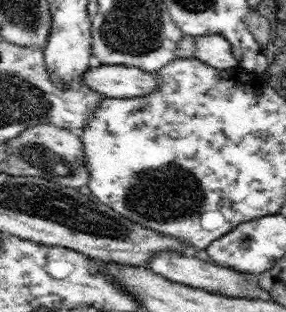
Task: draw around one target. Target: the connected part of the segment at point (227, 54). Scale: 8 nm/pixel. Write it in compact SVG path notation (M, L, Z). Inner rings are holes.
M201 35L195 38L195 57L213 69L227 70L239 66L239 61L231 53L234 42L222 35Z

